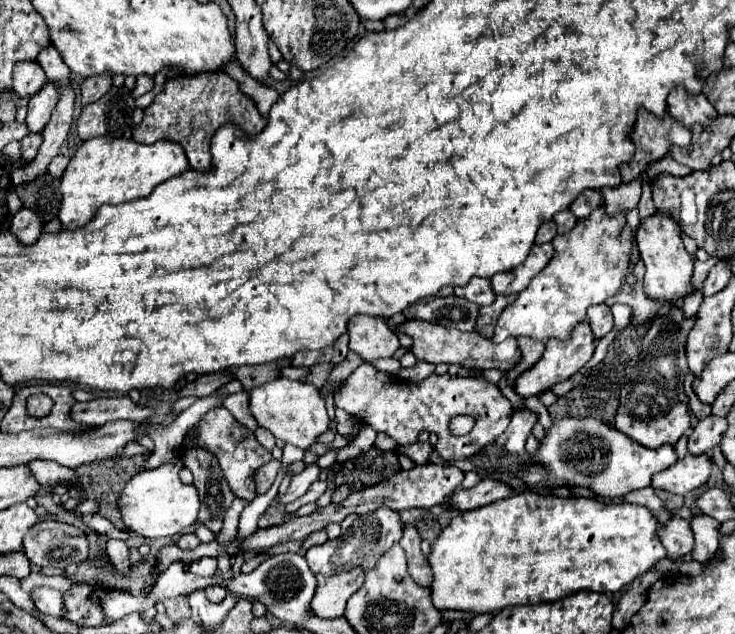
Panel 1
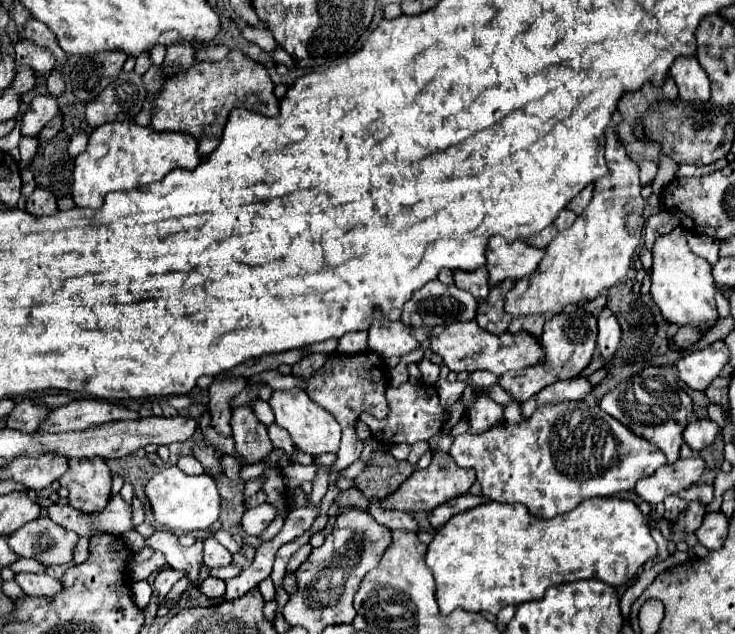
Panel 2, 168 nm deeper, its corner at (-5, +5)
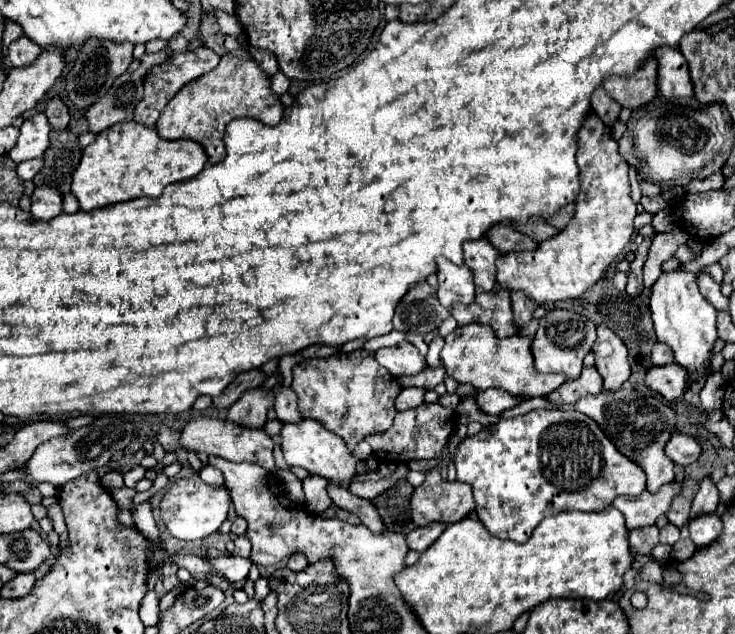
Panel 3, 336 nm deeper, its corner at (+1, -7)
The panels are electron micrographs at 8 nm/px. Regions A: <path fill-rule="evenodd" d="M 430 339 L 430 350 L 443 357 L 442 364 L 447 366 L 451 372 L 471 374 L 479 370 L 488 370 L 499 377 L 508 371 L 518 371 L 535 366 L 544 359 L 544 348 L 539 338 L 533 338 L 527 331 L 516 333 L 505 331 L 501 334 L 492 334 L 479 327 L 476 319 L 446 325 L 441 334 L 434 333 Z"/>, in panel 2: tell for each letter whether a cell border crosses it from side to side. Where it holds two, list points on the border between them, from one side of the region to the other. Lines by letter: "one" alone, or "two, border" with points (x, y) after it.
A: one

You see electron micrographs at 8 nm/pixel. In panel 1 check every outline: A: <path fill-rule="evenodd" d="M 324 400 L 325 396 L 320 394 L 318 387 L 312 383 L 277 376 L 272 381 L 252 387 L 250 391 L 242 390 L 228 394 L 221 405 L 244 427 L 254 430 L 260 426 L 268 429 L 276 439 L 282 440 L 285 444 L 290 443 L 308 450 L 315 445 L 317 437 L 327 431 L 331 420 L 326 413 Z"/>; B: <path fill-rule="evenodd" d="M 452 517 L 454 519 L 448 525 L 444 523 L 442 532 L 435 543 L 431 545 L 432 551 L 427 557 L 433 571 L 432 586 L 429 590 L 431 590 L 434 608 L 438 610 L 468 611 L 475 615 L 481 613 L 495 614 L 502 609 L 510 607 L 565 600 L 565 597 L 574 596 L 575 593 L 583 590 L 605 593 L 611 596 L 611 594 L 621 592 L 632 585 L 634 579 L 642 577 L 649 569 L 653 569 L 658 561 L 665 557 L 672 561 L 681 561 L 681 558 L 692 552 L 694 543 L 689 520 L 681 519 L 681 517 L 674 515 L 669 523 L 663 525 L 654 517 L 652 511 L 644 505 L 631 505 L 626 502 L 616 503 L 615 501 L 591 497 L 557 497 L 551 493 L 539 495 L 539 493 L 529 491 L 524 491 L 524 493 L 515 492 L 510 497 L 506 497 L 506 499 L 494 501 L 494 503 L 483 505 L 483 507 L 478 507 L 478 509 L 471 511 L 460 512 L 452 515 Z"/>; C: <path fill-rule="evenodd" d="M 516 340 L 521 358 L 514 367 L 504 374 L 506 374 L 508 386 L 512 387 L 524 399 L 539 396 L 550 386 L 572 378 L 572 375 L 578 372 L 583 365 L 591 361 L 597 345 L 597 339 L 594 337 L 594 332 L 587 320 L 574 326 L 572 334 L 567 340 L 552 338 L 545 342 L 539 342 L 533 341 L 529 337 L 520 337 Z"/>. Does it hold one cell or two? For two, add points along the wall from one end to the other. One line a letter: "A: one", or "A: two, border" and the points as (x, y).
A: two, border (247, 391), (248, 410), (259, 425)
B: two, border (662, 524), (657, 529), (657, 536), (667, 556)
C: two, border (545, 342), (540, 358), (515, 379), (513, 387)

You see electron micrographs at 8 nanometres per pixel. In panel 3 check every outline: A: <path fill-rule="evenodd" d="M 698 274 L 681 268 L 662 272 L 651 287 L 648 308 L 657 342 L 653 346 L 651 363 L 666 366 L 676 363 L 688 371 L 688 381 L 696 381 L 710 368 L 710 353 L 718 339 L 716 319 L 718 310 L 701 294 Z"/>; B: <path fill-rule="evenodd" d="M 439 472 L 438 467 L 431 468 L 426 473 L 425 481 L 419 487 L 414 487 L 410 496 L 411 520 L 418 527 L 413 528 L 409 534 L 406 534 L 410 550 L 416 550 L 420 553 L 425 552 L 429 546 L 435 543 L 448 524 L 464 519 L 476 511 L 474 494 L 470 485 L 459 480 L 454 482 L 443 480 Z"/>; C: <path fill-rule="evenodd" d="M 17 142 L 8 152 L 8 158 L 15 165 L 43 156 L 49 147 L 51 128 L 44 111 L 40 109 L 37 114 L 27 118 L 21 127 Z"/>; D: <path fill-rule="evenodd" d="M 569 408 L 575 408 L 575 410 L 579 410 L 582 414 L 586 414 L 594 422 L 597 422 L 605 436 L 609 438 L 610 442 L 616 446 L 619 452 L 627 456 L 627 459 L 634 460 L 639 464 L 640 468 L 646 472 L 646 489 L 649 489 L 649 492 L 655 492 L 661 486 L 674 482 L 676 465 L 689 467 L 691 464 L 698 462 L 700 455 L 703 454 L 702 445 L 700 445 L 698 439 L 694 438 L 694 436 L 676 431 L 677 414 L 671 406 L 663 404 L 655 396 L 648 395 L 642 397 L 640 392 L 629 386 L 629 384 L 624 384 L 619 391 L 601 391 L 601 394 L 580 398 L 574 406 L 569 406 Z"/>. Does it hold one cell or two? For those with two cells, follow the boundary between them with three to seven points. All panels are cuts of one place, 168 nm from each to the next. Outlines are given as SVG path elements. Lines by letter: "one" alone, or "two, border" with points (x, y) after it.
A: two, border (657, 341), (664, 343), (670, 349), (675, 362)
B: two, border (448, 523), (437, 520), (417, 526)
C: one
D: two, border (676, 431), (664, 445), (664, 452), (676, 464)

